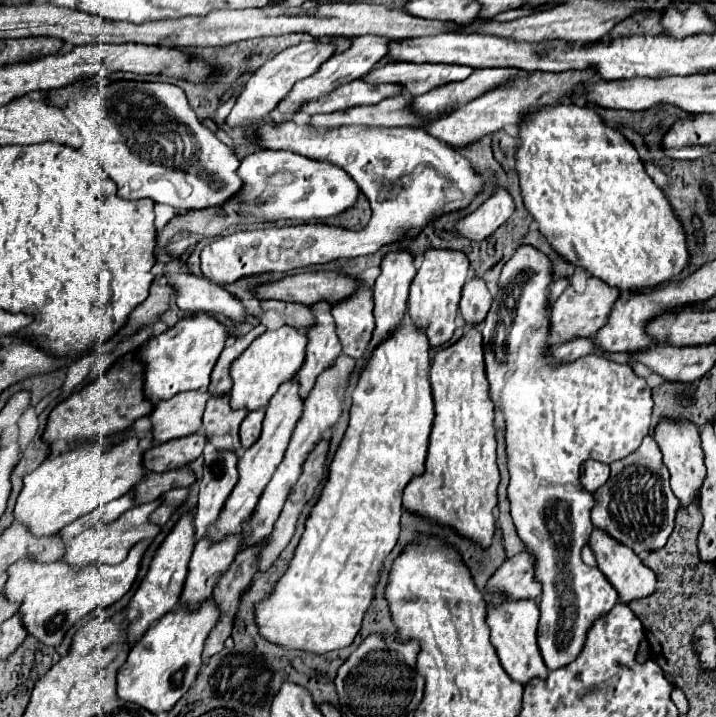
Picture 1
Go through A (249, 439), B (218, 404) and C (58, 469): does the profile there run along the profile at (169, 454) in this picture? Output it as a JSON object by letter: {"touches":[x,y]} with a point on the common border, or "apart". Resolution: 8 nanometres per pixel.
{"A":"apart","B":{"touches":[204,435]},"C":{"touches":[142,463]}}

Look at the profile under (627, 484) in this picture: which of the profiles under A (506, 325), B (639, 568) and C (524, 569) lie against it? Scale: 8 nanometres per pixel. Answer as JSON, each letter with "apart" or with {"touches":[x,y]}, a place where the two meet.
{"A":{"touches":[630,452]},"B":{"touches":[618,540]},"C":"apart"}

